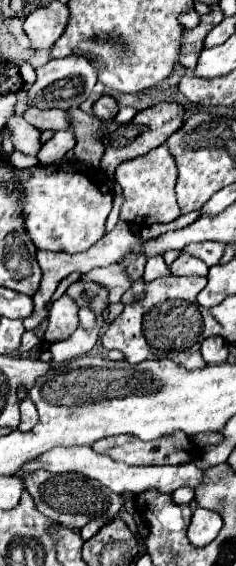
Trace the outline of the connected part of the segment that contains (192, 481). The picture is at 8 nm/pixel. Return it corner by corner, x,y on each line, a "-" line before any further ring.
74,446
74,448
54,448
50,450
48,454
28,462
26,466
22,466
18,470
18,476
22,474
28,474
28,472
34,472
38,468
44,468
48,472
78,472
78,474
84,474
88,478
94,478
98,480
102,486
110,488
112,492
116,494
122,494
122,492
134,492
134,494
140,494
144,490
158,490
162,494
172,494
174,490
182,488
182,486
188,486
192,490
196,490
200,484
202,484
202,478
204,478
204,470
200,470
196,464
180,464
180,466
126,466
126,464
120,464
120,462
114,462
112,458
106,458
102,454
96,454
90,446

